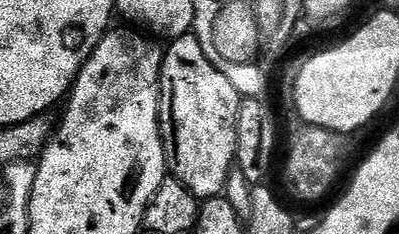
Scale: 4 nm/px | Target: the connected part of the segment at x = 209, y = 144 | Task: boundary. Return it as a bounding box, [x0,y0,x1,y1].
[158,32,244,199]

